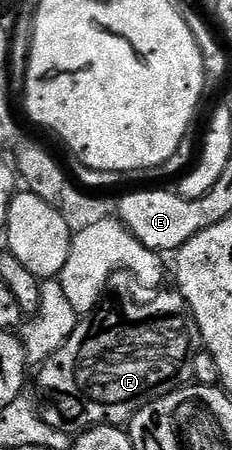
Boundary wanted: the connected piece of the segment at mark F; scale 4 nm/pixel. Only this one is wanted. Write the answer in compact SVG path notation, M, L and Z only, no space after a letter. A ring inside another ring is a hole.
M178 291L163 292L156 292L152 296L156 297L144 305L138 305L135 301L122 305L119 301L104 300L96 312L78 322L68 341L38 366L39 389L43 392L41 416L45 424L67 431L82 431L105 424L122 426L153 399L181 389L192 380L193 359L200 340L199 328L195 326L195 318L183 294Z

